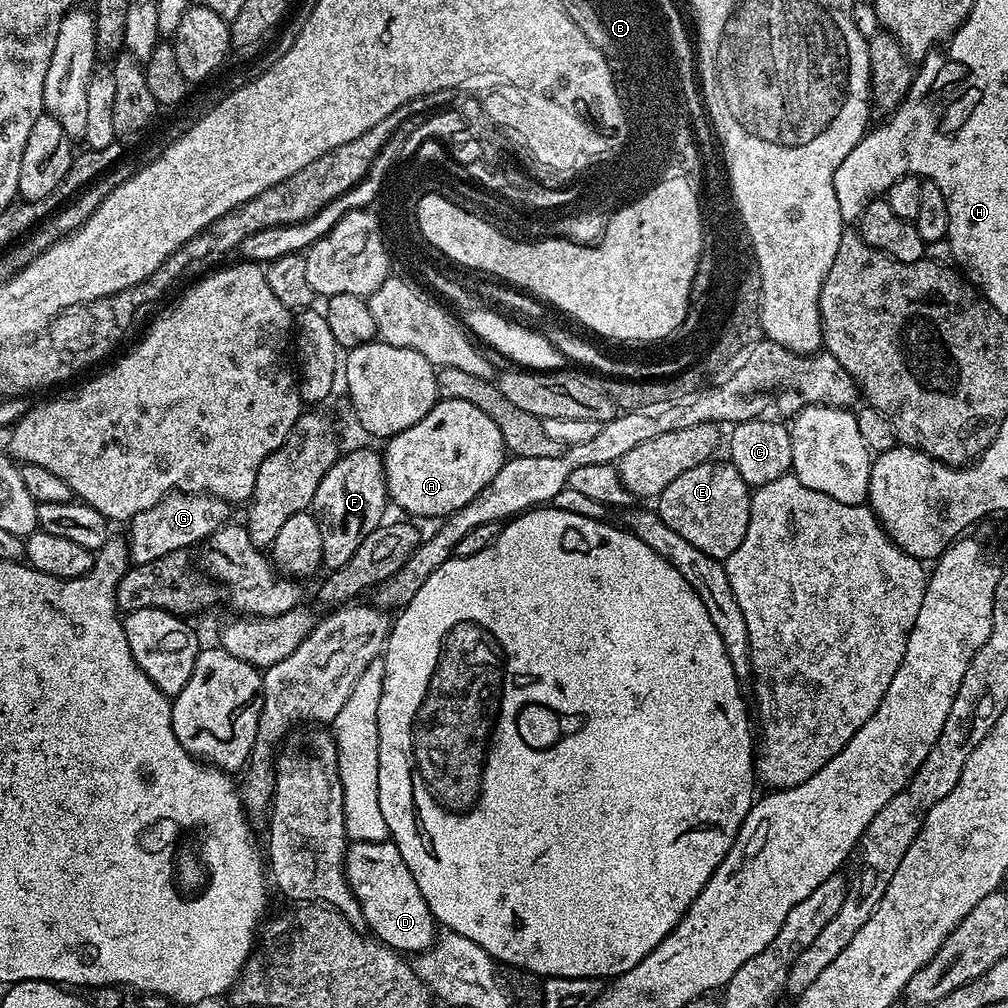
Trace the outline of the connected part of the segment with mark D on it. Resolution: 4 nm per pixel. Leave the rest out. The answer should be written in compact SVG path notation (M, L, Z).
M391 839L349 843L344 873L358 906L362 906L368 932L380 943L401 954L419 954L436 943L436 919L430 906L426 906L426 898L422 898L422 890L418 890L418 882L414 882L414 874L410 874L410 866L402 862L402 854L398 854L398 846Z

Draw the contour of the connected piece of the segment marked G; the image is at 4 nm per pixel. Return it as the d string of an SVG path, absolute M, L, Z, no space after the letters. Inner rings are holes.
M202 492L168 493L157 504L150 506L150 510L142 510L142 514L134 514L131 520L127 521L129 561L132 564L154 562L154 558L162 558L162 554L170 554L174 550L188 550L199 545L222 525L229 523L228 508L229 501L219 500L216 496Z

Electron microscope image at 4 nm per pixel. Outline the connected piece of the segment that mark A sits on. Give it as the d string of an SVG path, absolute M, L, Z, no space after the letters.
M437 399L422 422L414 422L410 430L387 437L385 444L388 445L382 448L382 455L388 499L409 512L404 513L409 517L447 518L462 510L466 502L474 502L490 486L506 459L502 430L478 406L457 400Z

